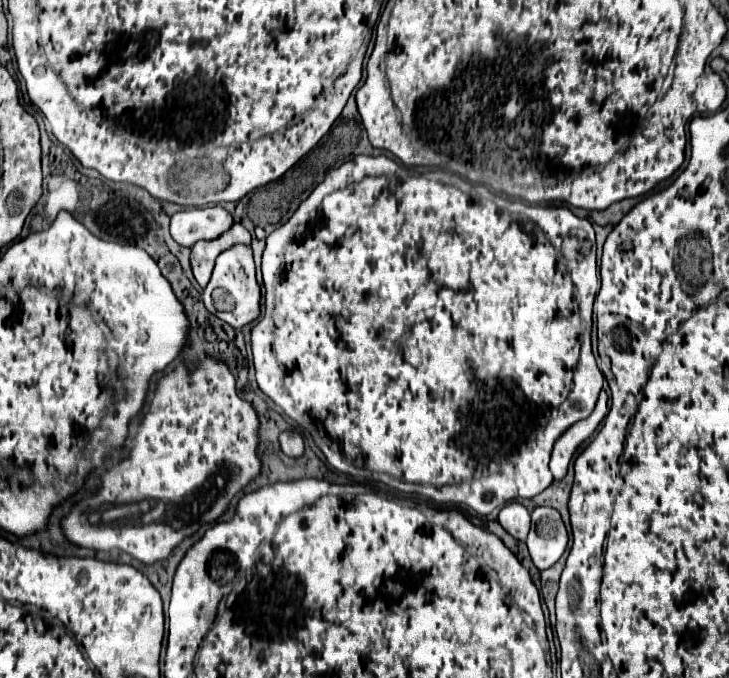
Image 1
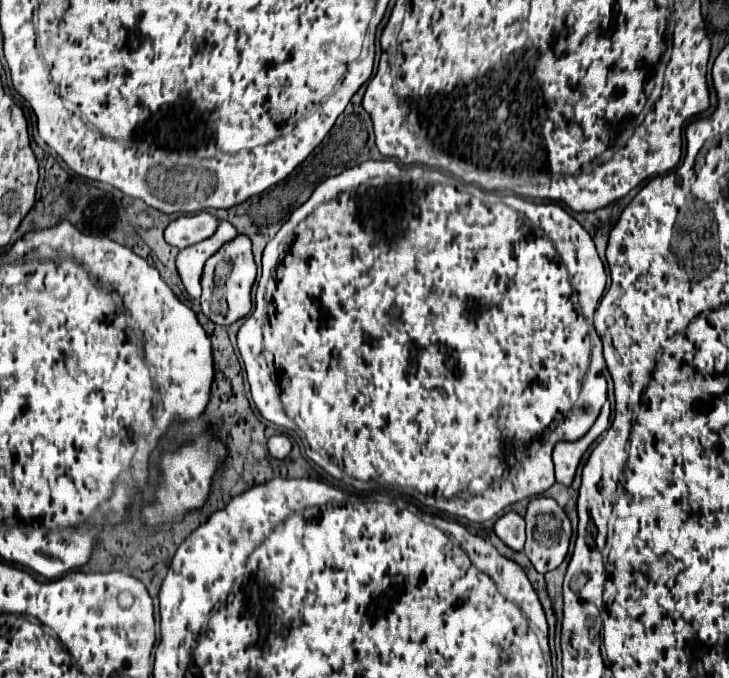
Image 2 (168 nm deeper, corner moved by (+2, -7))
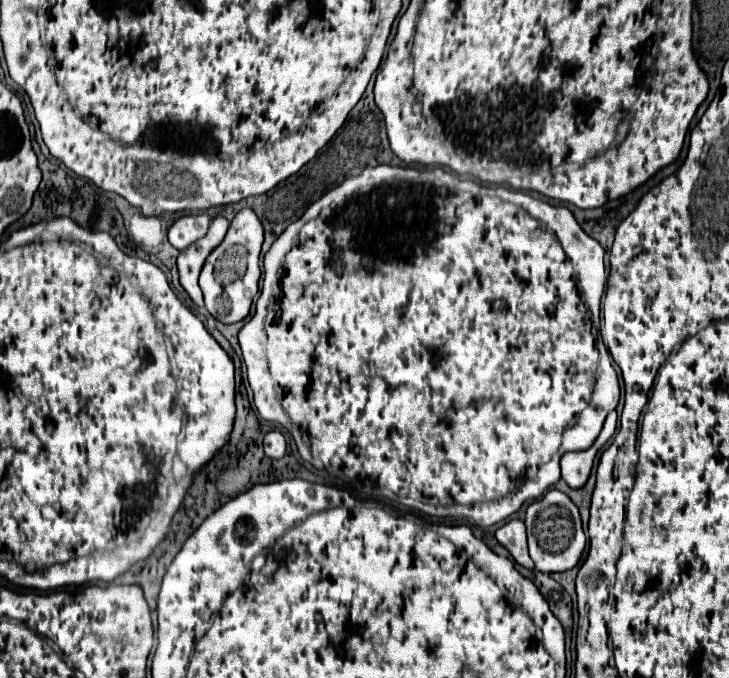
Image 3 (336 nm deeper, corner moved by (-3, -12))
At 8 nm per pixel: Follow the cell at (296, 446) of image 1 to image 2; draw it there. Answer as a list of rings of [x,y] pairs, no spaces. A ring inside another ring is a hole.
[[[274,435],[268,441],[268,451],[276,459],[286,459],[290,455],[290,451],[292,451],[292,443],[290,443],[290,439],[286,435]]]

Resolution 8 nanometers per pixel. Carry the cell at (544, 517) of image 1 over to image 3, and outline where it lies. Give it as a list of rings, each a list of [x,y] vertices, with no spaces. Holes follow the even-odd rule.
[[[551,488],[543,494],[543,498],[529,504],[525,514],[527,524],[527,540],[529,540],[529,556],[535,562],[535,568],[539,572],[565,572],[579,564],[583,550],[587,546],[587,538],[583,534],[583,522],[579,508],[571,502],[571,498]]]

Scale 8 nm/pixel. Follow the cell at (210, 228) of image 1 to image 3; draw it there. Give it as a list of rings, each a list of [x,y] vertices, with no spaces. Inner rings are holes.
[[[205,212],[185,214],[185,216],[177,218],[173,222],[173,226],[169,228],[169,242],[177,250],[185,250],[189,244],[193,244],[201,236],[205,236],[209,224],[211,224],[211,218]]]

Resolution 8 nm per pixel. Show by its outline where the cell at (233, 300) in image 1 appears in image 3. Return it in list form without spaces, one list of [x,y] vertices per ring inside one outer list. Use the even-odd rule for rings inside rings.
[[[241,208],[237,216],[231,220],[225,240],[205,260],[199,276],[199,286],[205,296],[205,308],[215,320],[223,324],[233,324],[249,314],[253,298],[259,290],[257,284],[261,276],[261,268],[259,268],[261,244],[263,244],[261,220],[251,208]]]

